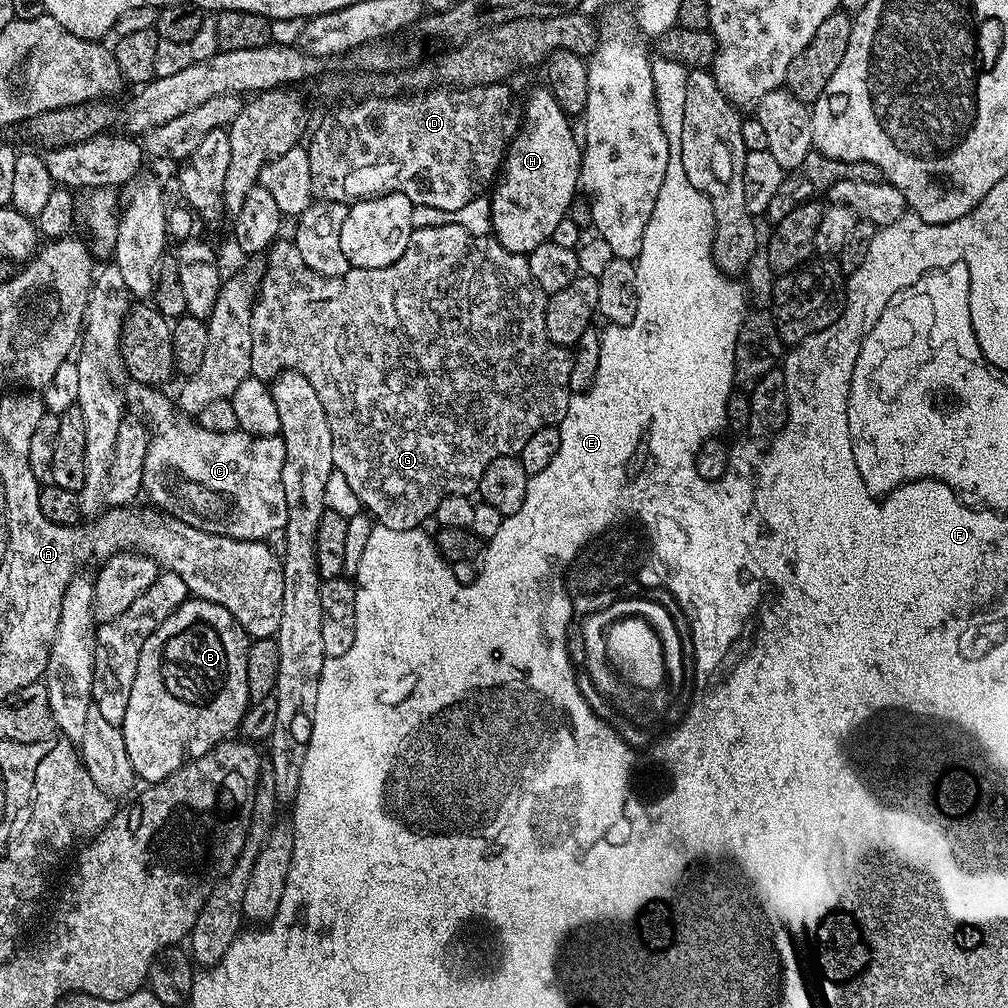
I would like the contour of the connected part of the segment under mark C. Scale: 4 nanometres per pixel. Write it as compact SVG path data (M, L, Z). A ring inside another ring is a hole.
M152 386L141 387L140 408L144 411L143 419L150 429L148 437L148 449L146 450L146 462L142 466L142 489L143 495L149 496L153 500L155 507L161 513L171 514L175 519L181 520L183 524L189 524L191 528L196 528L200 532L208 532L211 536L225 536L231 540L263 540L267 541L268 536L283 533L286 526L286 494L282 491L282 466L286 458L284 442L279 435L275 436L252 436L248 432L234 431L226 434L214 434L214 430L201 428L195 419L189 418L185 413L178 410L177 405L168 396L163 396L163 391Z

